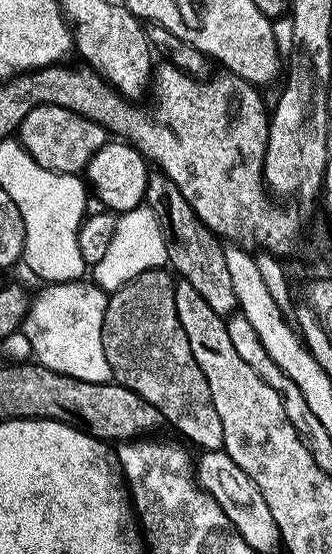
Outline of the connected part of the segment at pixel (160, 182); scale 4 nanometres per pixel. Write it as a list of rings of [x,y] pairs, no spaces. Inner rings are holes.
[[[161,171],[153,172],[150,176],[146,205],[161,224],[166,249],[169,251],[168,265],[178,274],[179,280],[190,283],[190,287],[194,287],[194,291],[198,291],[198,295],[202,295],[202,299],[214,307],[218,316],[231,318],[238,306],[234,295],[234,279],[230,279],[226,248],[221,238],[208,229],[202,219],[198,219],[194,207],[186,203],[186,195],[182,195],[182,191],[178,191],[178,187],[174,187],[170,178]]]

